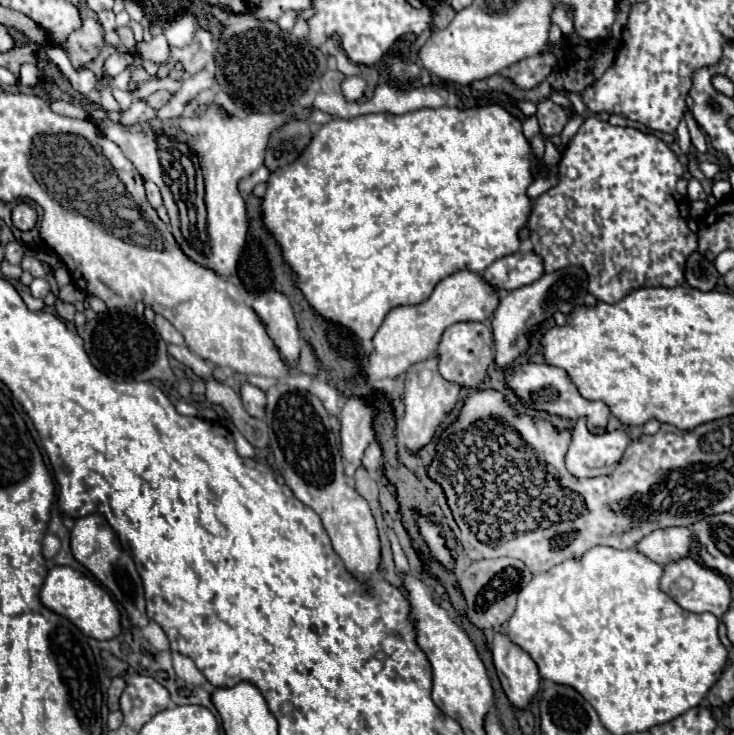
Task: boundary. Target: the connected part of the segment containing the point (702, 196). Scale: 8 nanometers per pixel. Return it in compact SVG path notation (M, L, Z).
M691 178L691 180L689 180L688 183L687 198L689 198L690 201L691 201L691 194L693 194L692 199L707 201L708 195L704 191L701 183L695 178Z

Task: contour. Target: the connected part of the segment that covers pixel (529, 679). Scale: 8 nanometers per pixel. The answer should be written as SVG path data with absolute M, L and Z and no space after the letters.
M496 633L492 655L506 697L516 709L526 709L540 691L540 675L532 657L516 647L506 635Z

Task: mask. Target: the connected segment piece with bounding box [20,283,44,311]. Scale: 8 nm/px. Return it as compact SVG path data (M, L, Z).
M20 283L20 295L22 295L22 299L24 299L24 303L28 305L30 311L42 311L42 309L44 309L44 301L32 297L30 291L28 291L28 287L24 287L22 283Z

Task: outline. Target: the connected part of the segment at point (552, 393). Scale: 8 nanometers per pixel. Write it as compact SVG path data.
M526 363L526 365L516 365L516 367L506 367L504 379L506 379L506 385L518 395L518 399L534 411L544 411L548 415L558 415L566 419L586 417L586 425L592 433L606 429L610 409L600 401L584 399L574 387L574 383L568 379L568 375L558 367L552 367L546 363Z

